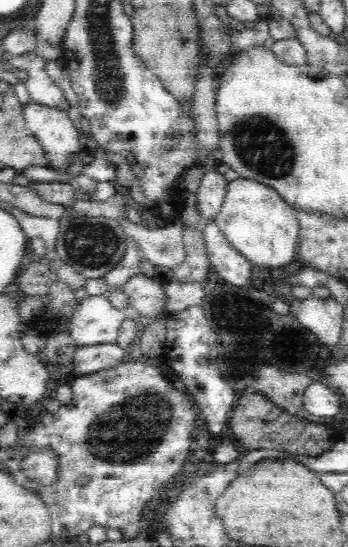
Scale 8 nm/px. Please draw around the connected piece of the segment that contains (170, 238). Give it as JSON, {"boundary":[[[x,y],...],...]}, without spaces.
{"boundary":[[[124,215],[116,220],[124,229],[127,237],[136,242],[145,259],[156,268],[176,269],[185,260],[183,244],[184,224],[181,219],[172,220],[163,228],[155,231],[134,223]]]}

